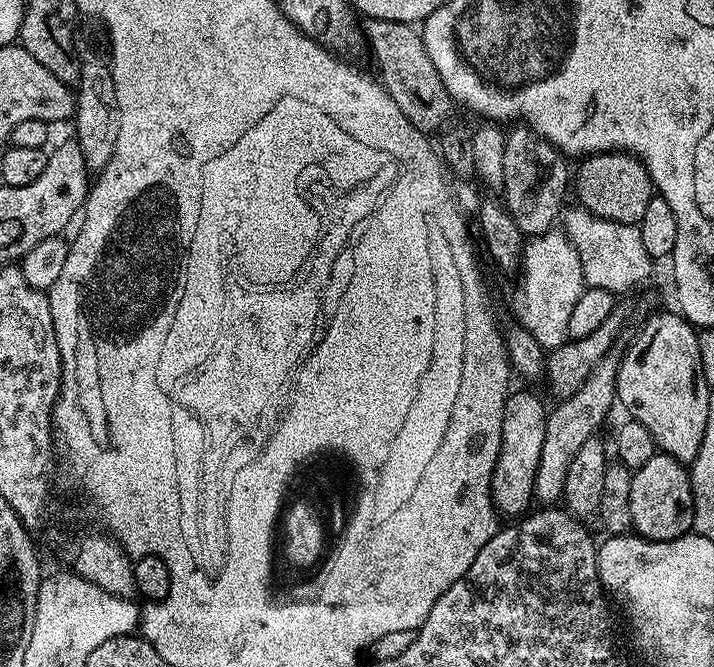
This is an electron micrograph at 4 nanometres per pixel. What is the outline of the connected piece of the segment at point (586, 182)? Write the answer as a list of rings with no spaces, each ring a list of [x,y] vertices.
[[[597,152],[583,157],[579,164],[580,169],[574,172],[574,196],[576,192],[579,207],[610,222],[639,225],[654,195],[650,174],[639,158],[627,152]]]

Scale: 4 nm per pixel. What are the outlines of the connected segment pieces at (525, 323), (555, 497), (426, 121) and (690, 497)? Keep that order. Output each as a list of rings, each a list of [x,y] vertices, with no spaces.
[[[560,230],[533,236],[524,245],[523,272],[520,293],[516,296],[516,312],[520,315],[519,323],[545,350],[568,343],[570,314],[574,311],[574,306],[585,289],[578,250],[574,250],[574,246]]]
[[[613,350],[590,370],[590,378],[570,398],[559,401],[548,414],[546,438],[542,438],[542,458],[538,460],[538,474],[534,478],[534,497],[541,505],[552,506],[564,495],[566,474],[570,471],[570,462],[582,450],[587,440],[593,439],[604,424],[612,404],[617,403],[616,375],[620,369],[621,353]]]
[[[368,20],[362,31],[366,37],[367,51],[372,51],[372,60],[376,63],[378,79],[385,90],[394,98],[398,110],[425,134],[439,133],[452,115],[454,101],[449,96],[430,54],[426,54],[423,35],[413,25],[389,20]]]
[[[657,451],[646,466],[635,469],[630,482],[630,518],[632,532],[646,540],[673,540],[689,535],[694,528],[694,490],[689,469],[662,451]]]

